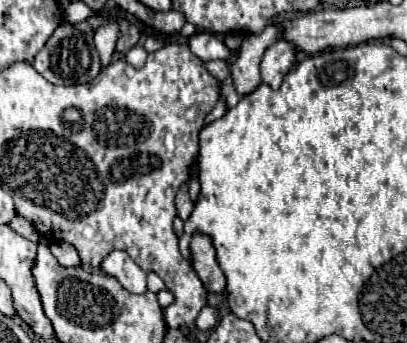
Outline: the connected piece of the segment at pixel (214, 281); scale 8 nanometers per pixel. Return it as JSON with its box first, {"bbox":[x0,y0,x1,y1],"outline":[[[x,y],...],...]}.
{"bbox":[190,233,226,293],"outline":[[[194,233],[190,239],[190,251],[194,255],[194,269],[210,293],[222,293],[226,287],[224,273],[216,261],[216,249],[206,233]]]}

